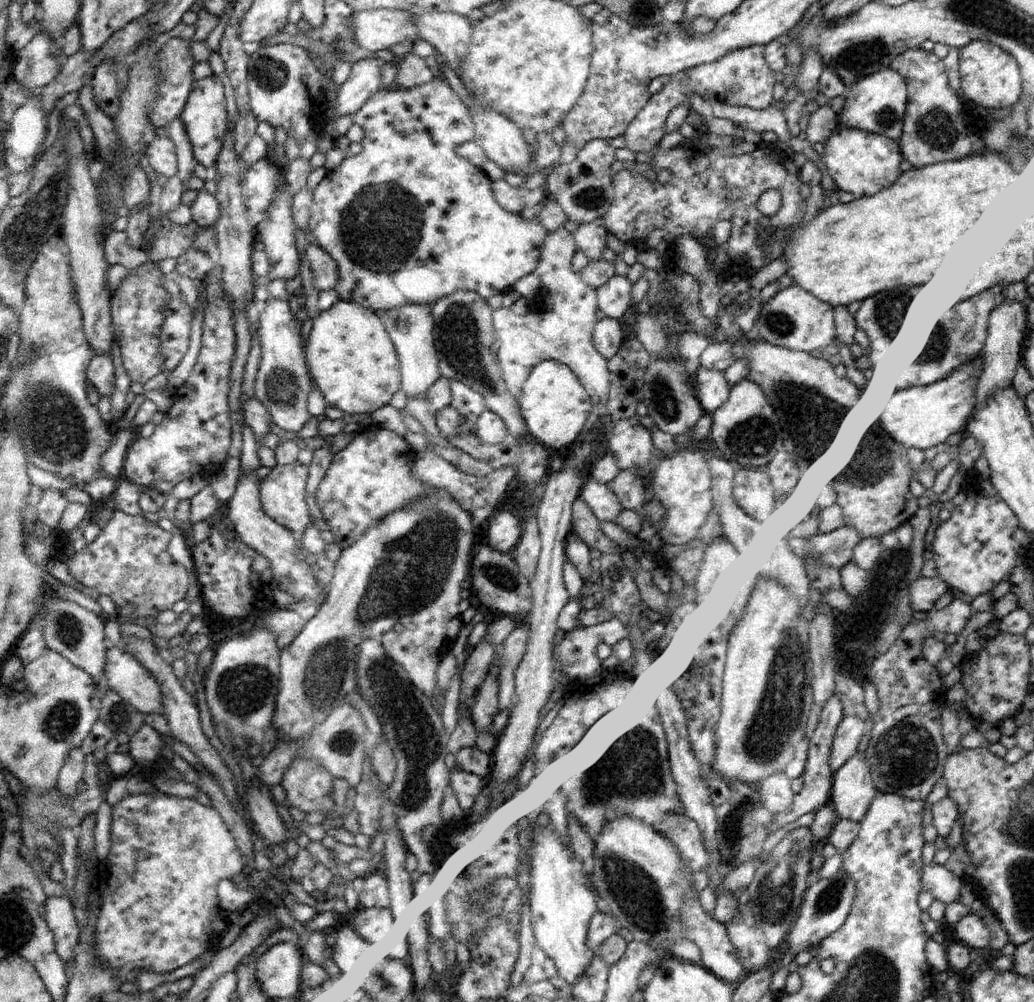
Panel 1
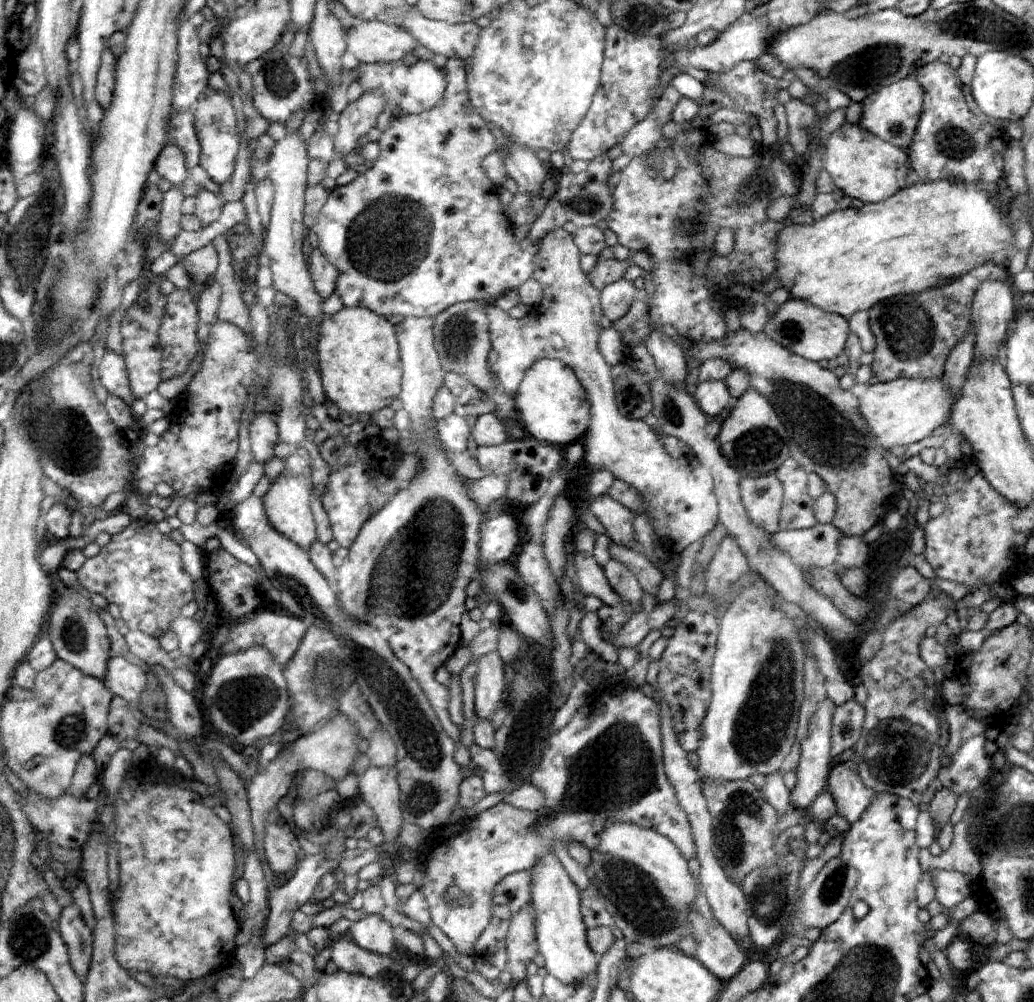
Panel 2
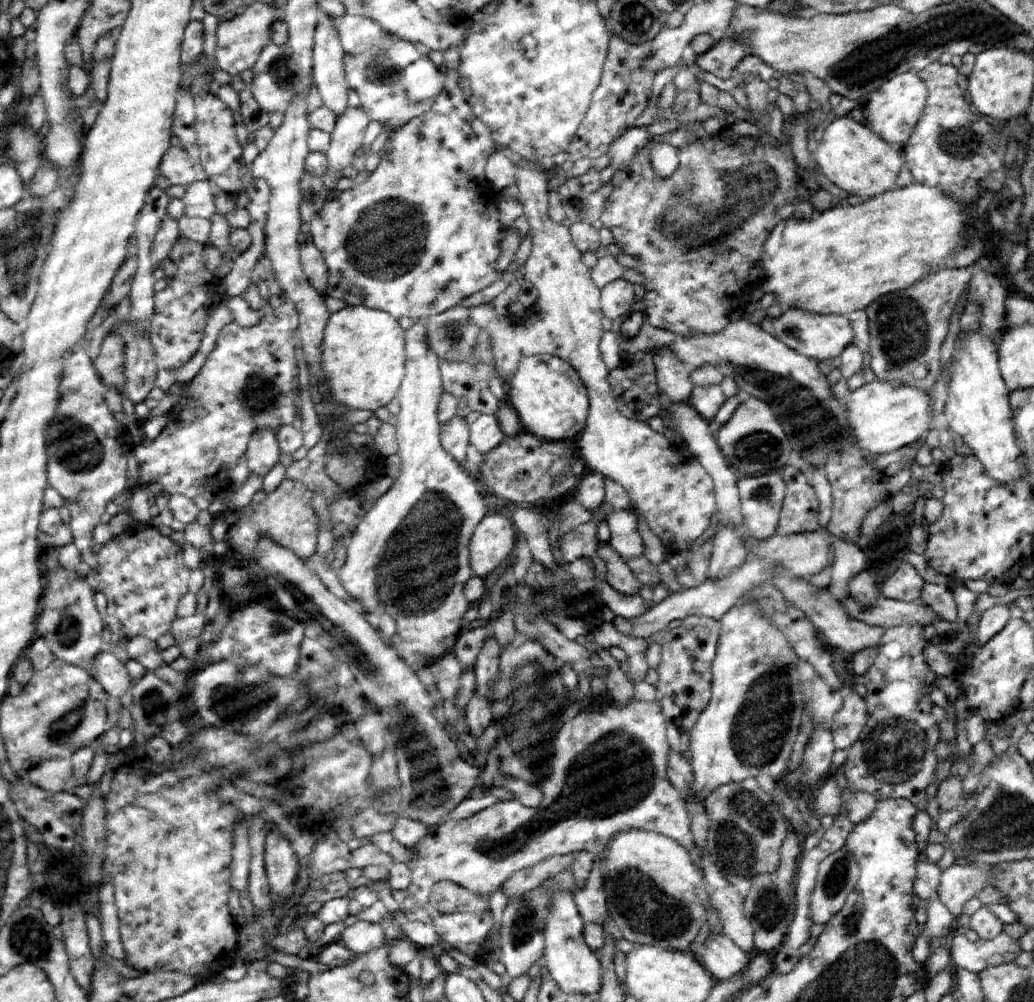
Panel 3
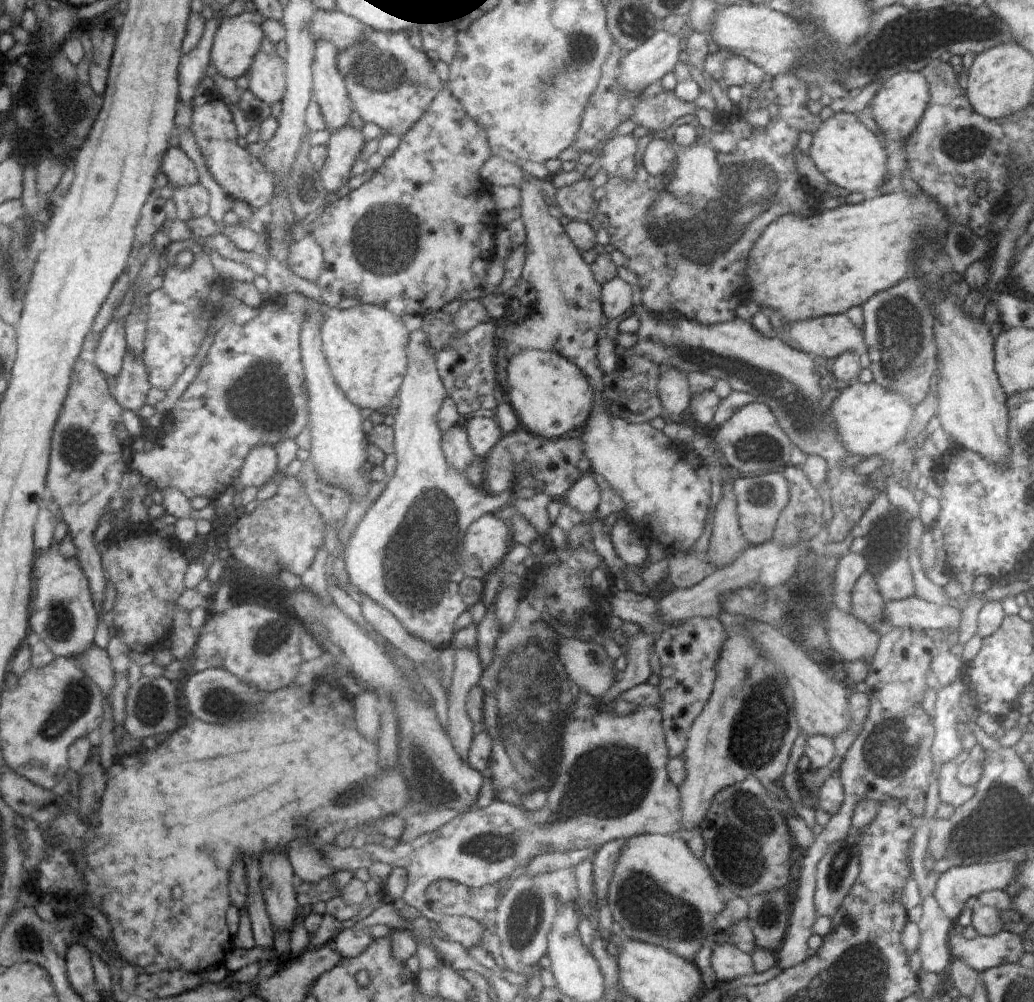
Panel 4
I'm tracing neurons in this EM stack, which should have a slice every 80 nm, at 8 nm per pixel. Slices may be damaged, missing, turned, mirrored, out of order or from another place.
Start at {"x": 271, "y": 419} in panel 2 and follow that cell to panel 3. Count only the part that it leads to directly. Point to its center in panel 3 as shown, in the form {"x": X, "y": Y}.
{"x": 263, "y": 453}

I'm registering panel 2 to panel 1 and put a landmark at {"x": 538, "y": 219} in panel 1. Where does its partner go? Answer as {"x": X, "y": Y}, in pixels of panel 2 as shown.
{"x": 545, "y": 225}

